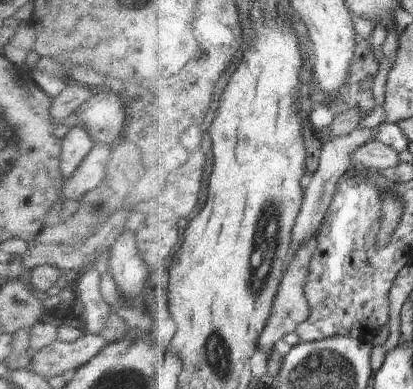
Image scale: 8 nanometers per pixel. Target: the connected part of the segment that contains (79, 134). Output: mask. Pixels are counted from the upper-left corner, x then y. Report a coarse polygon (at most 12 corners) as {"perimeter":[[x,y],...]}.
{"perimeter":[[83,126],[62,139],[60,169],[74,175],[95,142]]}

